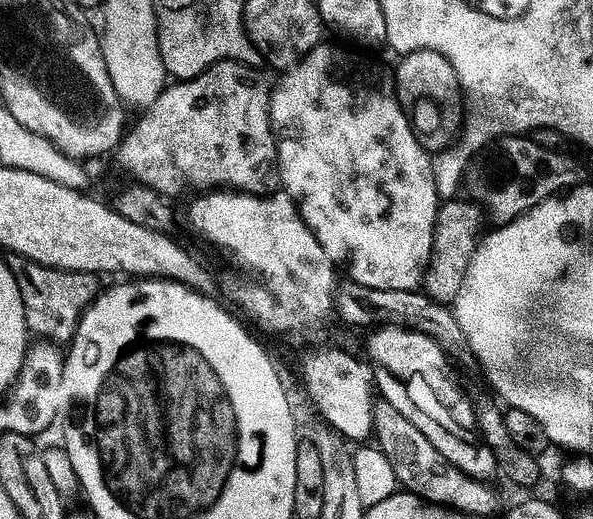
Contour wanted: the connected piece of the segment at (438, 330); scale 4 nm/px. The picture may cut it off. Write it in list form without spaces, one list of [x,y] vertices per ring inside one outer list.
[[[349,279],[343,281],[343,285],[341,282],[336,289],[336,313],[342,316],[344,324],[355,325],[358,329],[367,328],[366,330],[377,325],[405,327],[413,333],[423,333],[437,341],[451,362],[458,364],[459,361],[466,369],[479,368],[478,357],[472,351],[468,335],[464,335],[464,327],[460,327],[458,316],[451,306],[436,303],[422,291],[373,290],[372,287],[361,286],[360,283]]]

